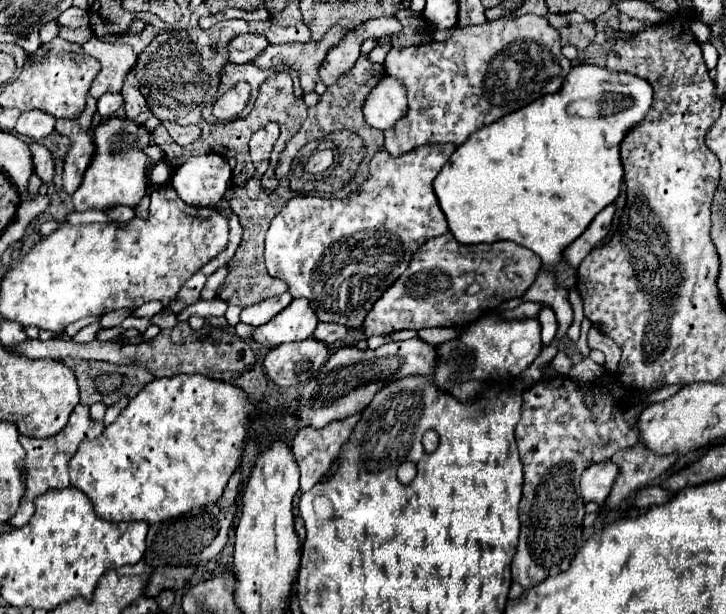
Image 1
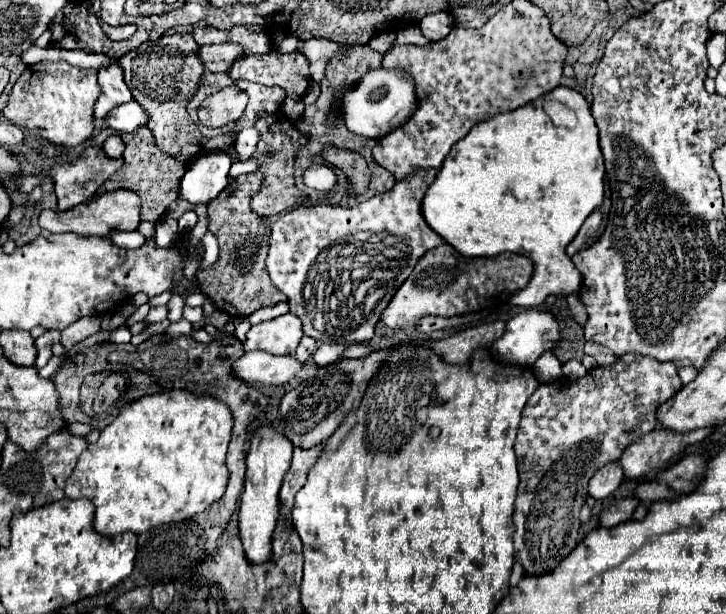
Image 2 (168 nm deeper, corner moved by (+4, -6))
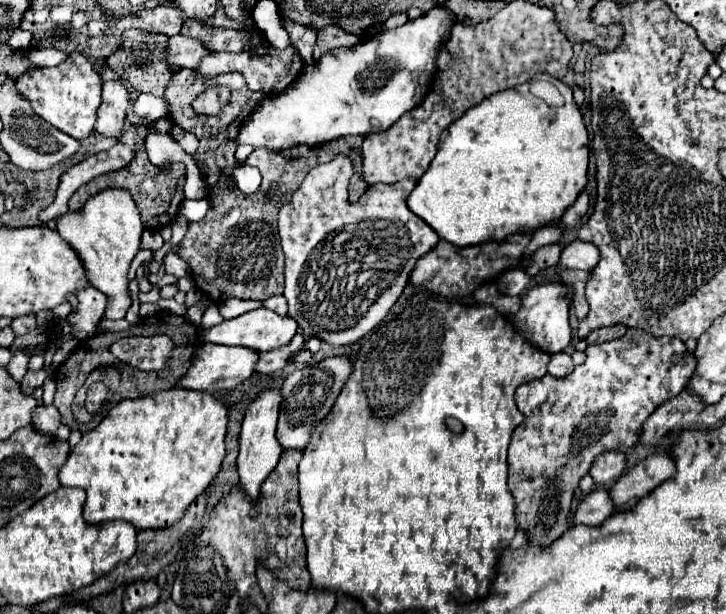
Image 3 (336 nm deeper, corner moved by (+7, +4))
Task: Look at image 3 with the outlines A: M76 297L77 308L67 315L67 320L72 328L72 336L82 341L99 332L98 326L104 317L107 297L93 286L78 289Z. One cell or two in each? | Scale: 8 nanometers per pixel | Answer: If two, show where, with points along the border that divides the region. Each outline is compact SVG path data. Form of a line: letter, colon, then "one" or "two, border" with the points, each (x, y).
A: one

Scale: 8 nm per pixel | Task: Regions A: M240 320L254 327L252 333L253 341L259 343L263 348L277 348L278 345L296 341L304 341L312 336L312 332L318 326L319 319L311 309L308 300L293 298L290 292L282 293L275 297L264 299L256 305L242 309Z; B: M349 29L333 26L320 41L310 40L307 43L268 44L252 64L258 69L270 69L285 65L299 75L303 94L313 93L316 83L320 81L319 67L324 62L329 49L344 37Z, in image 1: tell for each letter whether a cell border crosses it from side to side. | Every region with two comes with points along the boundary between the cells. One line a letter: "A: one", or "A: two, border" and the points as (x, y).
A: two, border (293, 298), (286, 307), (270, 320), (254, 328)
B: one

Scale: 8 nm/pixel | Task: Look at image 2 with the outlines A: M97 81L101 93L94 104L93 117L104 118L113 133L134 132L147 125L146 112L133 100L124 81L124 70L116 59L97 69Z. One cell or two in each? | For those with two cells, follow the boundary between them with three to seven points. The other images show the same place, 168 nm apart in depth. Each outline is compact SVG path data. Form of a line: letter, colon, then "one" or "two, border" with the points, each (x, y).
A: two, border (132, 100), (117, 103), (102, 117)

